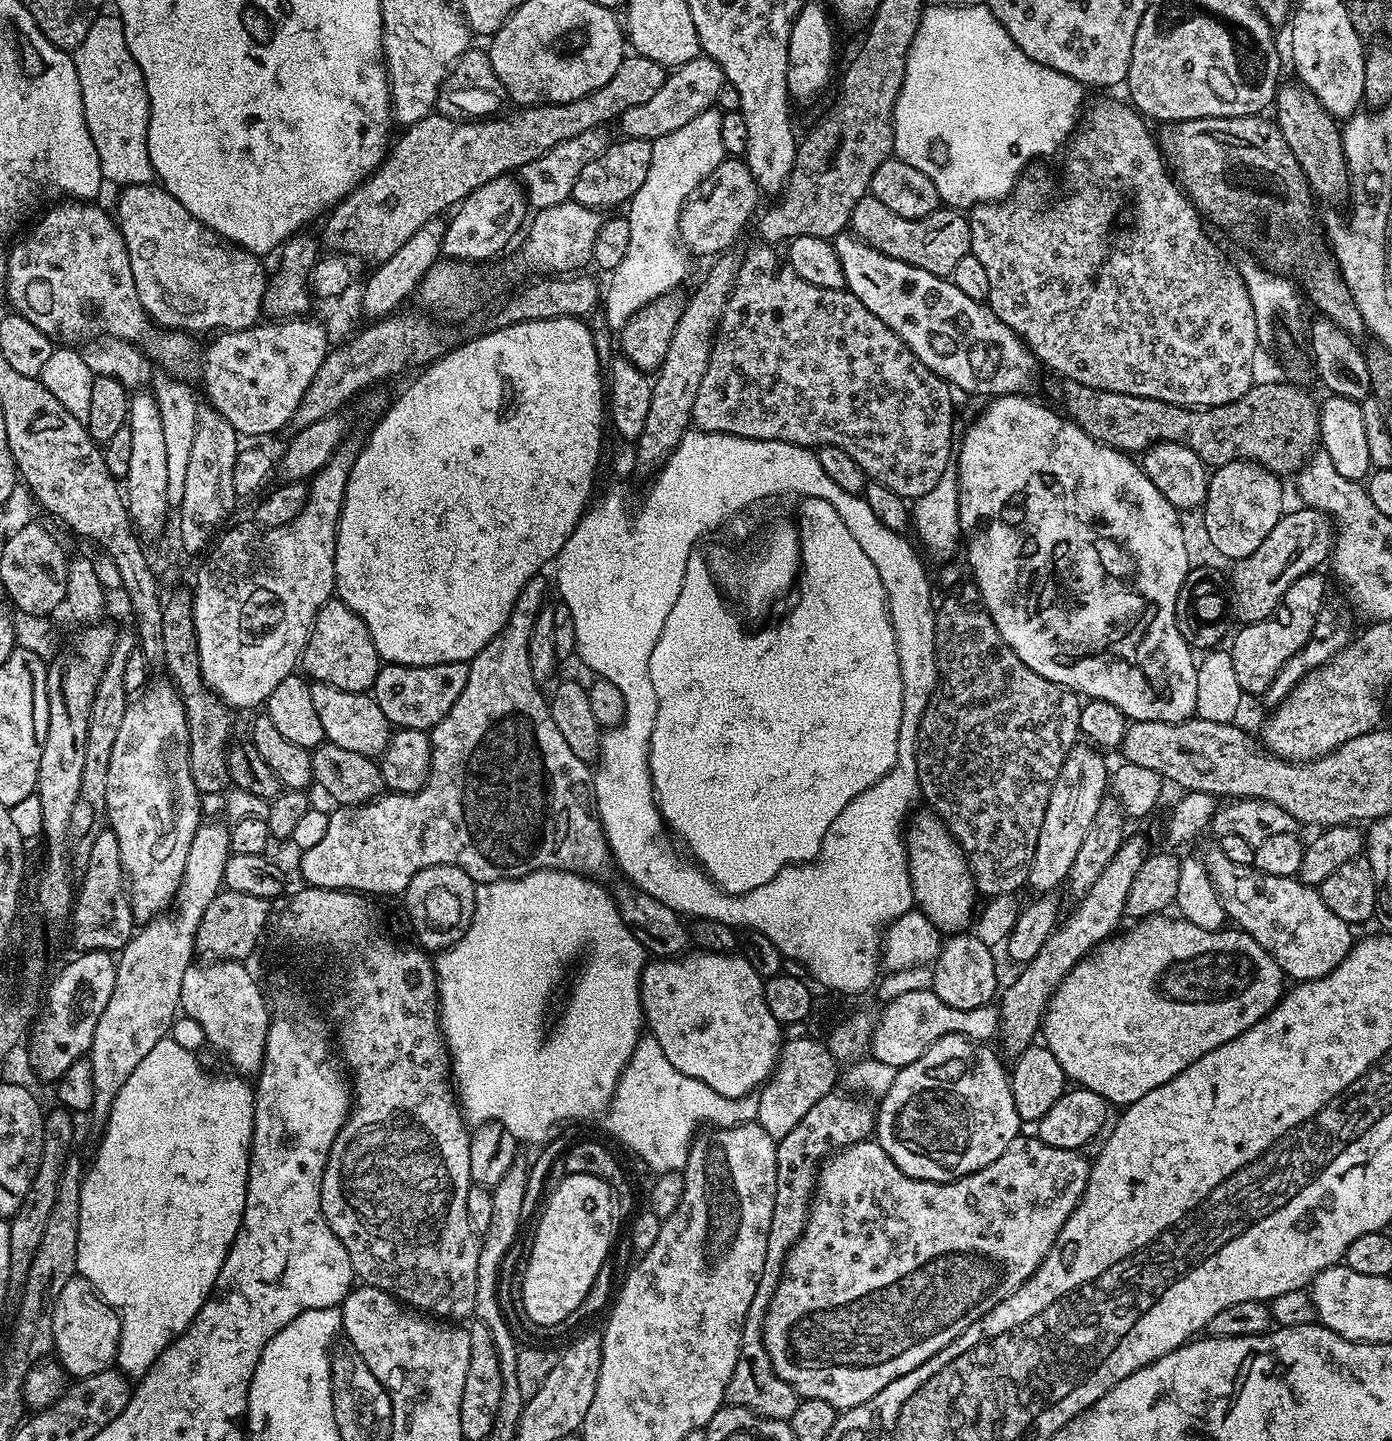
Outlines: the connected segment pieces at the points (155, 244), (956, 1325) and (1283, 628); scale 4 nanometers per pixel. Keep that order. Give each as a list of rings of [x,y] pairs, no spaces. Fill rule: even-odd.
[[[156,182],[130,185],[120,196],[118,220],[129,249],[140,252],[132,269],[153,317],[167,310],[168,296],[181,296],[193,308],[192,316],[200,328],[249,329],[261,319],[266,285],[261,257],[225,242],[167,188]],[[152,264],[156,265],[152,268]]]
[[[872,1138],[860,1140],[856,1144],[847,1144],[845,1148],[833,1151],[820,1166],[820,1174],[816,1178],[816,1191],[808,1210],[808,1224],[788,1252],[784,1263],[784,1276],[778,1282],[778,1290],[770,1302],[768,1313],[764,1315],[764,1348],[778,1378],[782,1378],[791,1388],[797,1389],[803,1399],[830,1402],[830,1406],[837,1410],[853,1408],[874,1398],[874,1394],[890,1386],[890,1382],[922,1366],[922,1362],[926,1362],[931,1356],[938,1354],[938,1350],[942,1350],[954,1338],[958,1338],[966,1327],[966,1321],[977,1311],[975,1308],[979,1304],[987,1305],[997,1295],[995,1292],[999,1288],[1014,1290],[1019,1284],[1027,1282],[1040,1269],[1040,1263],[1046,1258],[1049,1250],[1056,1245],[1056,1239],[1066,1218],[1070,1218],[1086,1190],[1090,1171],[1089,1157],[1080,1156],[1084,1154],[1079,1151],[1055,1148],[1044,1144],[1038,1138],[1031,1139],[1021,1139],[1015,1146],[1004,1151],[997,1160],[990,1162],[990,1166],[971,1172],[961,1180],[952,1180],[949,1184],[915,1180],[902,1174],[902,1170],[894,1166],[890,1154],[886,1154],[886,1150],[882,1150],[882,1146]]]
[[[1313,570],[1300,576],[1285,590],[1282,603],[1275,613],[1266,620],[1256,620],[1253,624],[1244,624],[1241,632],[1232,640],[1230,651],[1234,662],[1234,674],[1238,677],[1241,693],[1263,697],[1268,687],[1276,681],[1276,675],[1284,663],[1304,649],[1304,644],[1312,636],[1316,622],[1324,604],[1324,580],[1319,571]]]

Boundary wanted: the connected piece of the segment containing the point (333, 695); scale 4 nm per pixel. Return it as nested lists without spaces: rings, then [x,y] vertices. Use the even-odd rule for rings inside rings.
[[[319,682],[313,683],[311,690],[315,719],[320,719],[320,728],[328,735],[332,746],[373,758],[379,757],[388,749],[394,728],[388,723],[386,714],[382,714],[382,706],[378,706],[375,695],[368,692],[347,692]]]

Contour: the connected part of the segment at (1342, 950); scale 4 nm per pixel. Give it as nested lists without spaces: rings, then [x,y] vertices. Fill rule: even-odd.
[[[1218,846],[1207,848],[1202,863],[1227,917],[1267,949],[1289,979],[1299,982],[1328,976],[1352,948],[1351,925],[1326,906],[1315,887],[1297,877],[1266,875],[1246,862],[1234,864]]]

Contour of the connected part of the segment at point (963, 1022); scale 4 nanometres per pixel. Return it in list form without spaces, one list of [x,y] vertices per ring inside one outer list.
[[[926,989],[902,994],[900,998],[894,998],[893,1001],[885,1003],[881,1008],[880,1017],[877,1015],[874,1020],[870,1048],[871,1051],[876,1051],[873,1052],[875,1059],[882,1060],[897,1070],[906,1067],[910,1062],[914,1062],[940,1036],[959,1034],[975,1042],[988,1042],[988,1039],[991,1036],[992,1038],[995,1037],[1000,1030],[999,1007],[985,1006],[974,1010],[958,1010],[946,1006],[946,1002],[942,1002],[942,998],[938,998],[935,992]]]

